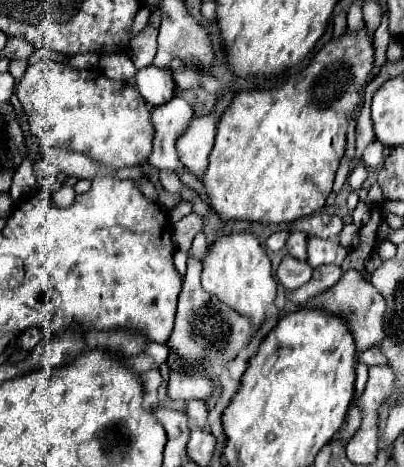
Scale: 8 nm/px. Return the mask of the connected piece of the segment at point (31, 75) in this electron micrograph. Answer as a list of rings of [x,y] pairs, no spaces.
[[[44,60],[26,70],[16,92],[28,114],[30,132],[40,142],[86,154],[100,166],[116,170],[136,166],[150,156],[152,122],[148,106],[126,82],[110,80],[100,70],[76,72],[62,62]]]

